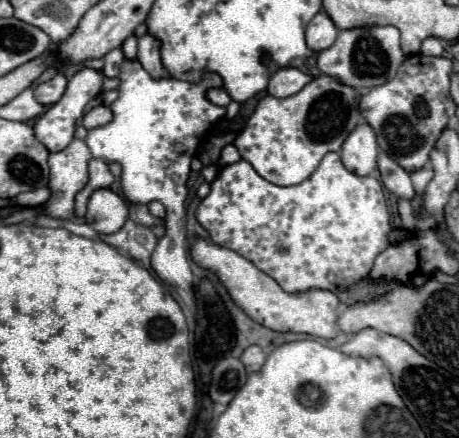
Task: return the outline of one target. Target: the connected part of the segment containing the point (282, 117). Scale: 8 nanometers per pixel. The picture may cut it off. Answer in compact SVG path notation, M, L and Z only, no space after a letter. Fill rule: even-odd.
M319 75L291 97L279 99L265 95L235 139L235 147L263 179L275 185L297 185L317 169L329 151L339 151L359 123L361 115L355 87L347 87L331 75Z

